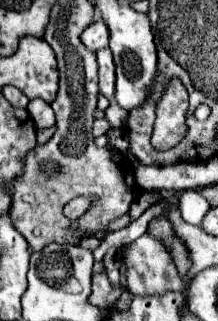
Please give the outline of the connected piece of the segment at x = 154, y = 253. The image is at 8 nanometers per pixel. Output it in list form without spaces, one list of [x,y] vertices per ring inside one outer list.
[[[140,236],[132,244],[126,246],[126,252],[122,252],[122,260],[126,262],[126,290],[136,296],[148,296],[148,294],[164,294],[164,292],[184,292],[184,280],[178,274],[176,264],[172,264],[172,254],[160,240],[154,236]]]

